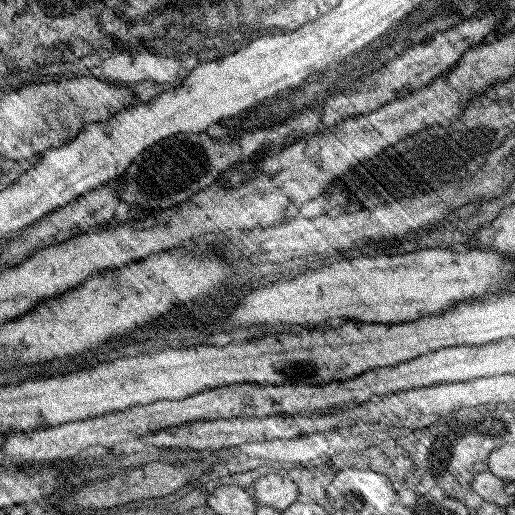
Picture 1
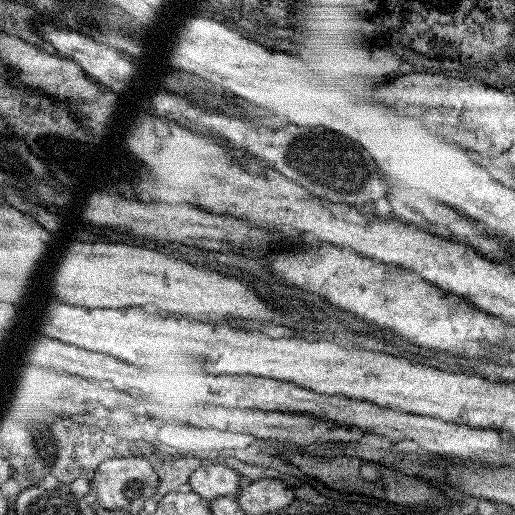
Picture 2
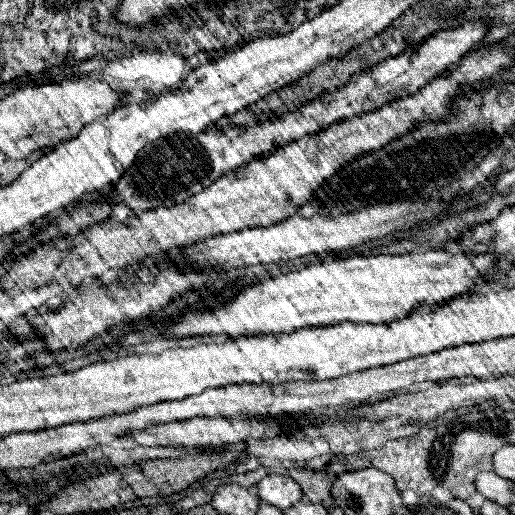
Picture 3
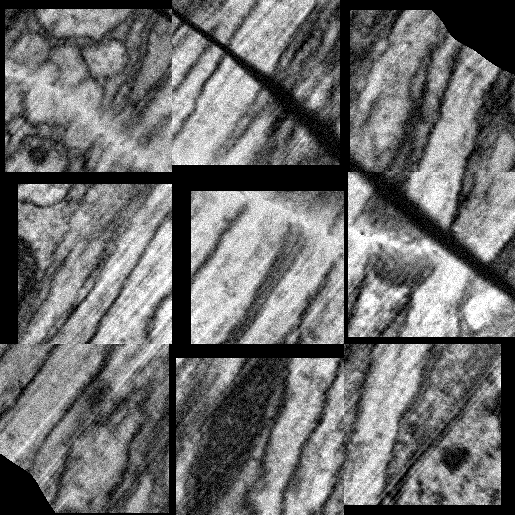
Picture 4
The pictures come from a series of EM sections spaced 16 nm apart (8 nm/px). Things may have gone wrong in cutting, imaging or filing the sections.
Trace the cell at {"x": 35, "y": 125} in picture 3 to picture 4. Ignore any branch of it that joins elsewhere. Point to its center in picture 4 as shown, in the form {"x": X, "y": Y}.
{"x": 487, "y": 218}

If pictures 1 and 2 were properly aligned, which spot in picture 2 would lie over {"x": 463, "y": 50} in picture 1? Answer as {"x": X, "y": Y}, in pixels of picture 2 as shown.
{"x": 79, "y": 62}

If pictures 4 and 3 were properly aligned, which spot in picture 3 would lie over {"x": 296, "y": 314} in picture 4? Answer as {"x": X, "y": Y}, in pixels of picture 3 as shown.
{"x": 285, "y": 225}

